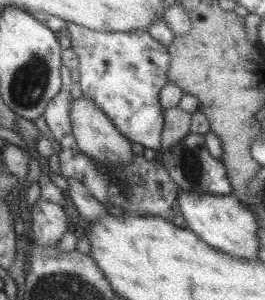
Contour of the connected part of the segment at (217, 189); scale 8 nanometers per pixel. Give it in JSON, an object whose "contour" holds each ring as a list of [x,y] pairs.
{"contour":[[[187,134],[173,147],[161,153],[161,163],[167,170],[169,178],[178,185],[179,189],[185,190],[185,192],[218,196],[229,195],[232,193],[232,187],[227,177],[225,166],[220,160],[212,157],[207,152],[203,136],[203,134]]]}

